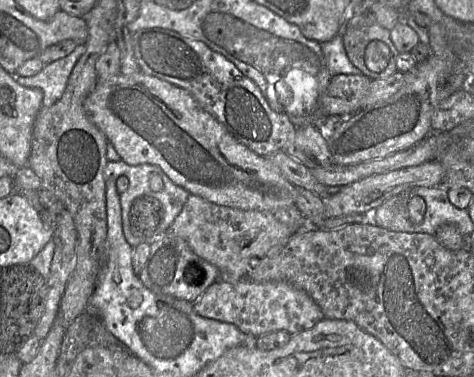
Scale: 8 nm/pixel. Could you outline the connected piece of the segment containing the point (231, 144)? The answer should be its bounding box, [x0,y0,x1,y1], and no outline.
[84,70,296,212]

